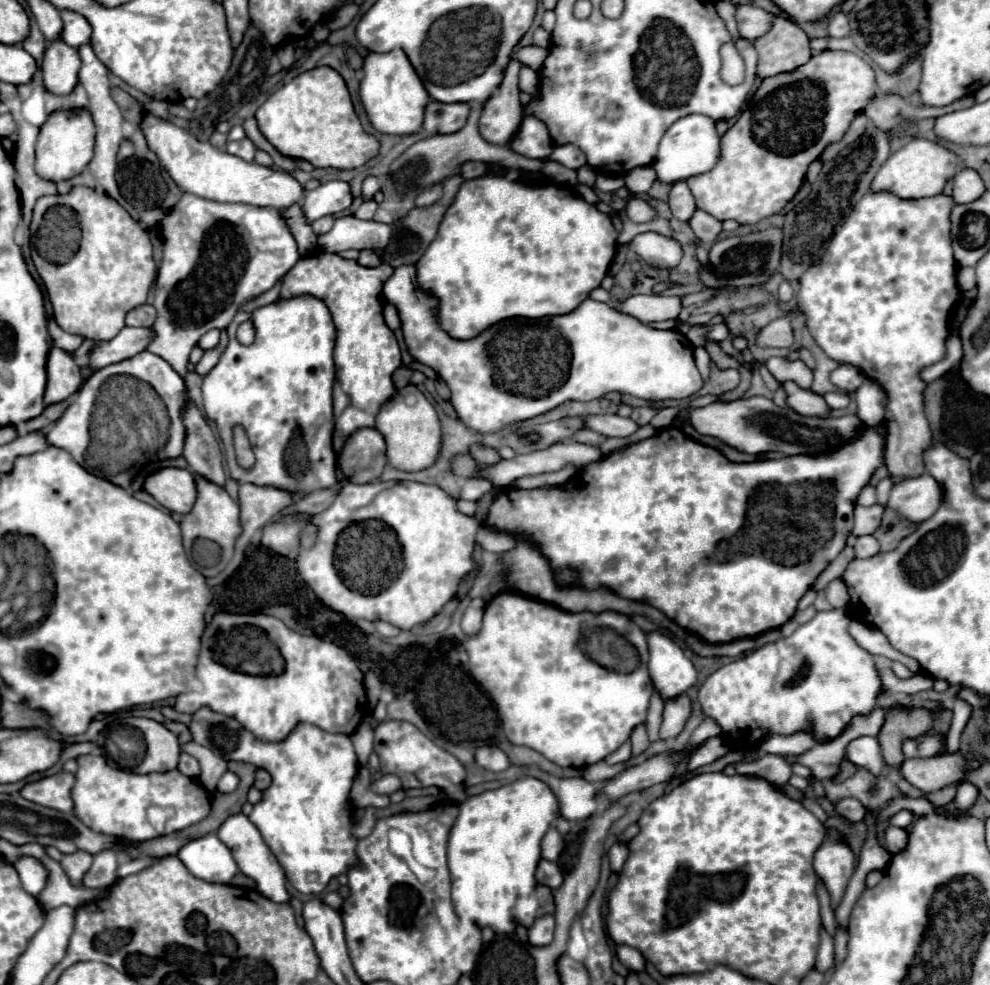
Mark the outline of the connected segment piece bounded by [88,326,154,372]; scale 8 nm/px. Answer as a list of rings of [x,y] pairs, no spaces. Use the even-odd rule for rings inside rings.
[[[124,326],[120,334],[108,342],[98,342],[98,348],[88,356],[92,372],[98,368],[104,368],[114,362],[122,362],[126,358],[136,356],[138,352],[146,350],[146,344],[150,344],[150,328],[130,328]]]

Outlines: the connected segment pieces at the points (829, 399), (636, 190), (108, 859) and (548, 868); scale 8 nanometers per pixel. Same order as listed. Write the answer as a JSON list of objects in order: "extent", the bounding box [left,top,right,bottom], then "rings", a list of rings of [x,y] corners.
[{"extent":[823,392,850,409],"rings":[[[829,392],[823,395],[826,403],[832,408],[832,409],[839,409],[844,408],[848,405],[850,401],[850,397],[848,394],[846,394],[846,401],[845,401],[845,394],[838,393],[838,392]]]},{"extent":[624,166,656,194],"rings":[[[642,166],[642,168],[634,168],[632,172],[626,174],[624,184],[628,188],[630,194],[644,194],[650,190],[650,186],[656,180],[656,172],[652,166]]]},{"extent":[82,850,118,888],"rings":[[[104,850],[94,856],[94,864],[84,874],[82,884],[86,888],[108,888],[116,882],[116,868],[118,868],[118,856],[114,850]]]},{"extent":[536,860,562,890],"rings":[[[540,860],[536,868],[536,882],[542,886],[548,886],[550,890],[556,890],[562,884],[562,874],[554,862]]]}]

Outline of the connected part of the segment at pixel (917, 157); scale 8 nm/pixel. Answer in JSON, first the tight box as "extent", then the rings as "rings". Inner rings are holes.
{"extent":[872,138,958,198],"rings":[[[912,138],[904,148],[894,152],[872,180],[872,192],[890,192],[900,198],[930,198],[942,194],[948,178],[958,172],[958,158],[940,144]]]}

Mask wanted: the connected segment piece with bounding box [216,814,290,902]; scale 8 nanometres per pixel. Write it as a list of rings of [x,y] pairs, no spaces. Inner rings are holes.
[[[234,814],[228,816],[226,822],[222,824],[222,828],[218,828],[218,838],[230,848],[240,872],[248,878],[252,878],[256,882],[256,888],[262,896],[274,900],[274,902],[288,902],[290,894],[286,890],[286,876],[284,876],[284,868],[278,864],[276,856],[270,852],[270,848],[266,846],[266,842],[262,840],[258,828],[244,816],[244,814]]]

